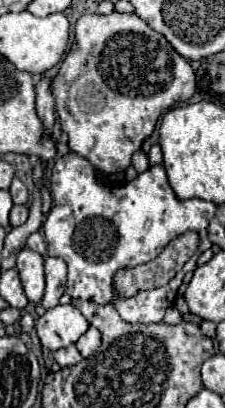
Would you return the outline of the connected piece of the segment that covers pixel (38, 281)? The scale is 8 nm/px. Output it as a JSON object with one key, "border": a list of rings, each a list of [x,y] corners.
{"border":[[[24,248],[18,254],[16,270],[20,272],[28,302],[40,304],[40,300],[44,296],[44,258],[38,252]]]}

